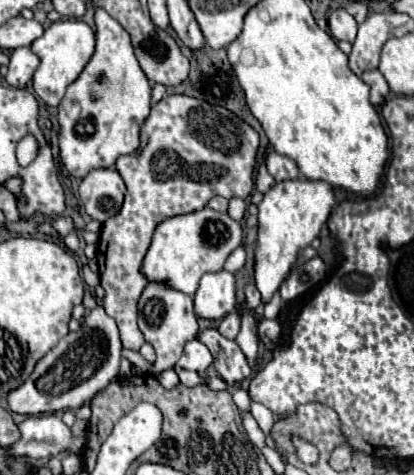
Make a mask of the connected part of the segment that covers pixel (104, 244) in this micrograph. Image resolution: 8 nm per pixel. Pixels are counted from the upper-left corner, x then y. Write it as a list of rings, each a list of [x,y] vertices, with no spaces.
[[[185,94],[165,96],[161,102],[151,106],[151,114],[145,122],[145,148],[133,154],[121,156],[115,164],[117,172],[121,174],[127,186],[125,202],[121,212],[103,224],[99,244],[97,244],[99,278],[105,290],[103,308],[111,318],[115,318],[125,348],[139,350],[145,344],[143,334],[137,328],[137,300],[143,288],[147,286],[147,280],[141,274],[141,262],[151,244],[155,226],[171,216],[203,210],[213,196],[223,196],[223,198],[237,196],[247,200],[253,190],[257,152],[259,152],[259,134],[245,120],[239,120],[239,116],[235,116],[225,106],[213,106],[205,100],[191,98]]]

